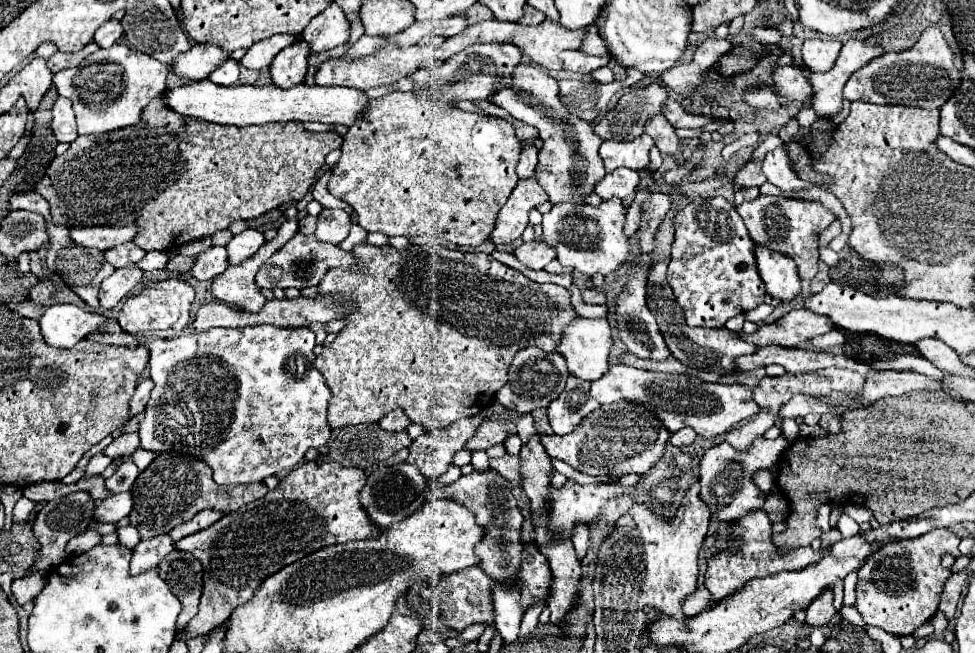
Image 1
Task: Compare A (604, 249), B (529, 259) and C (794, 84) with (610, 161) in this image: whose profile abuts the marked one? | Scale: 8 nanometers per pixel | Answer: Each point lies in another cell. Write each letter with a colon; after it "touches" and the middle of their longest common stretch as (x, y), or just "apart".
A: apart
B: apart
C: apart

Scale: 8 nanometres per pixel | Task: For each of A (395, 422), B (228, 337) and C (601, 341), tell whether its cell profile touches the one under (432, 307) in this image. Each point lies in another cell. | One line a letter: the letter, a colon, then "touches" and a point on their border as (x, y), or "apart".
A: touches (403, 411)
B: touches (327, 387)
C: touches (562, 331)

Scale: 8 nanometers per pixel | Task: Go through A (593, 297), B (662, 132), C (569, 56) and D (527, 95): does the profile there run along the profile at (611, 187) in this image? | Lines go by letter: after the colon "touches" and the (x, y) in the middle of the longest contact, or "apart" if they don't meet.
A: apart
B: apart
C: apart
D: touches (597, 183)

